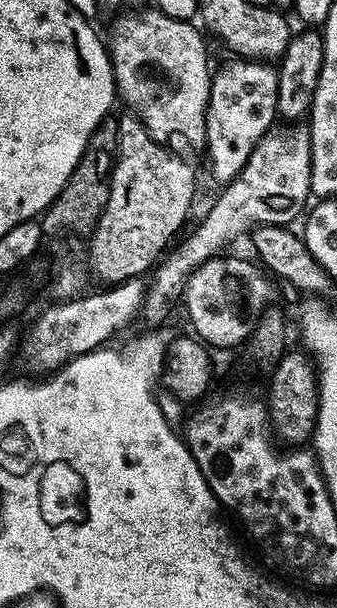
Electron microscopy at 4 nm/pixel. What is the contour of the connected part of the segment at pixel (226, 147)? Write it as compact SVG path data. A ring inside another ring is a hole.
M233 58L230 64L212 73L209 105L206 107L206 142L204 155L209 155L209 176L218 186L231 183L255 146L274 127L277 115L277 73L272 63Z

